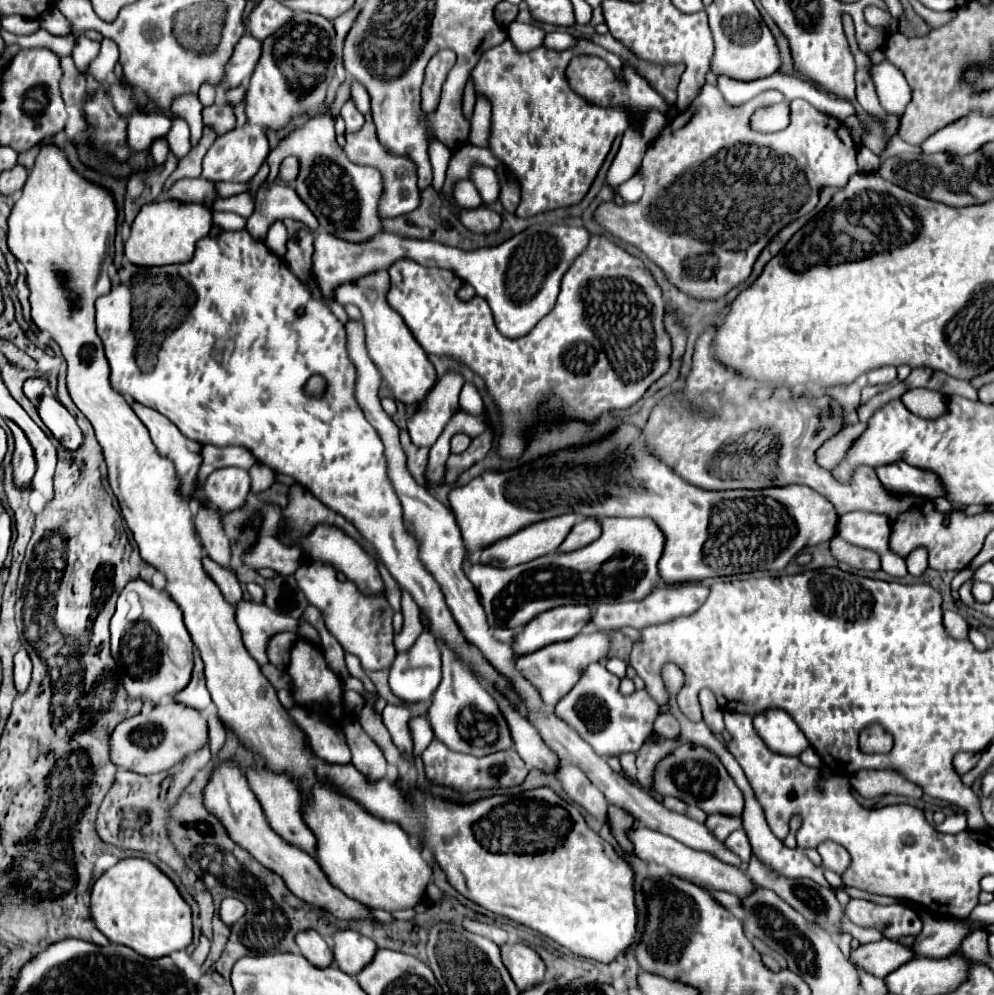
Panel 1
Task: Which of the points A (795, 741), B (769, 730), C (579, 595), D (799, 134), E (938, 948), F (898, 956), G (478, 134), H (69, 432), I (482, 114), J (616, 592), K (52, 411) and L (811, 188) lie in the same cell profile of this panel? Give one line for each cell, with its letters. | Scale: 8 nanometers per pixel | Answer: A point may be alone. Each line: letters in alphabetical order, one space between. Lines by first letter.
A B
C J
D L
E
F
G I
H K

